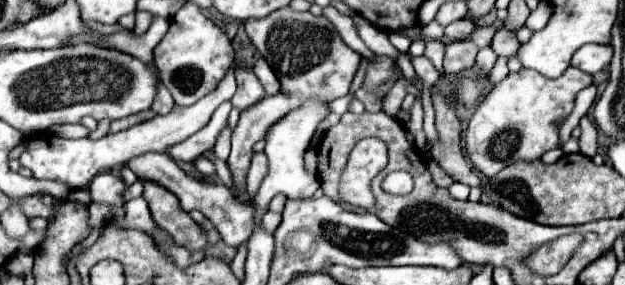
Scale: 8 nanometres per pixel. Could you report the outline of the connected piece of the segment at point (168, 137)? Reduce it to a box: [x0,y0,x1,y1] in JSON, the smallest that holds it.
[20,70,236,190]

